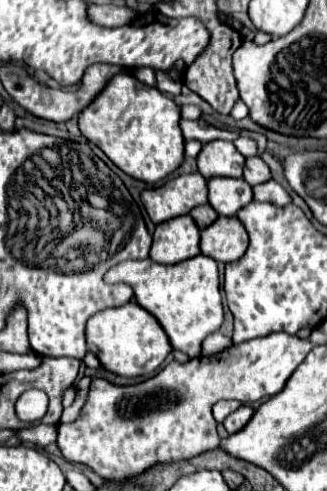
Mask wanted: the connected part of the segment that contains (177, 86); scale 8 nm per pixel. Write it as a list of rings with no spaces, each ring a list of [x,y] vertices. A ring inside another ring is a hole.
[[[154,70],[156,72],[156,80],[158,80],[158,88],[166,94],[172,94],[172,96],[178,96],[180,90],[182,90],[182,80],[174,80],[174,78],[168,78],[168,74],[164,70]]]

